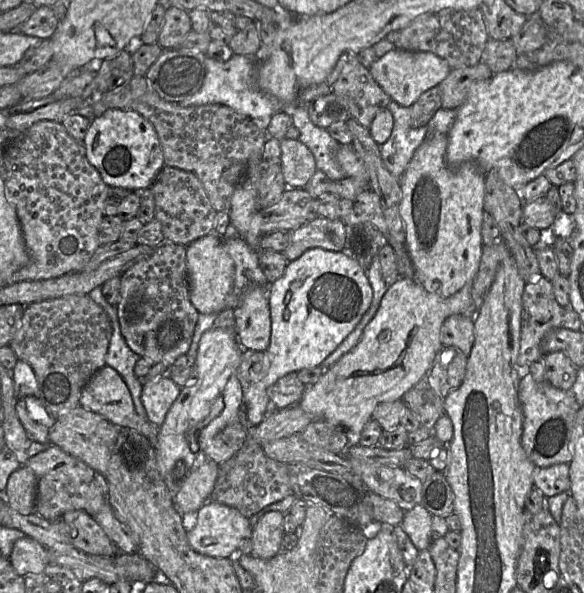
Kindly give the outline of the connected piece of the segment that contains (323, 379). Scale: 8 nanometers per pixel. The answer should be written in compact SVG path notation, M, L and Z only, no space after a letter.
M400 277L388 288L381 299L380 306L373 319L366 326L359 342L344 354L332 366L325 369L319 380L306 386L299 407L319 420L341 426L349 439L349 444L359 444L359 438L365 425L372 420L375 408L383 402L401 400L432 368L437 352L443 347L441 327L451 315L475 317L477 309L472 294L473 282L450 297L442 297L429 292L415 278Z

